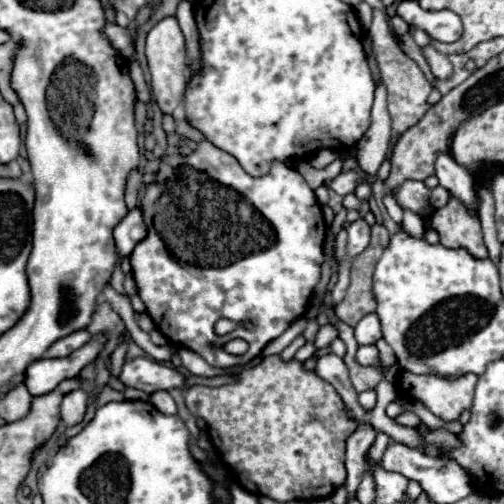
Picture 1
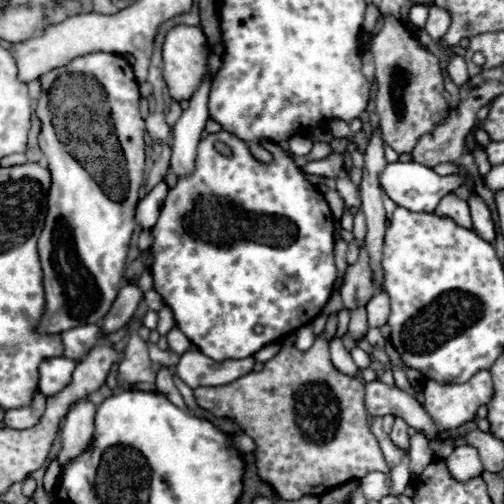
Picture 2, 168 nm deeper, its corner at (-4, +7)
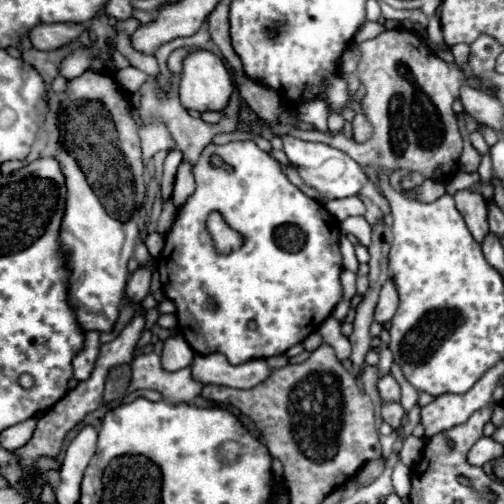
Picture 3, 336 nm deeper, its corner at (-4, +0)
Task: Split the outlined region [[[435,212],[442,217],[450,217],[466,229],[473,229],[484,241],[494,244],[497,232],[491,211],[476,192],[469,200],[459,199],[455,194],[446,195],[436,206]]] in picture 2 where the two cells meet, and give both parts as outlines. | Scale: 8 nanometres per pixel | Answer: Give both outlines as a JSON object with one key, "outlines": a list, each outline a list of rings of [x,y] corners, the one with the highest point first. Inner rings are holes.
{"outlines":[[[[473,192],[470,199],[467,200],[467,204],[471,212],[473,231],[479,237],[482,237],[484,241],[494,244],[497,232],[494,221],[492,221],[491,211],[488,209],[486,202],[476,192]]],[[[455,194],[443,197],[438,206],[436,206],[435,212],[442,217],[450,217],[456,221],[456,224],[466,229],[473,229],[471,212],[467,200],[459,199]]]]}

